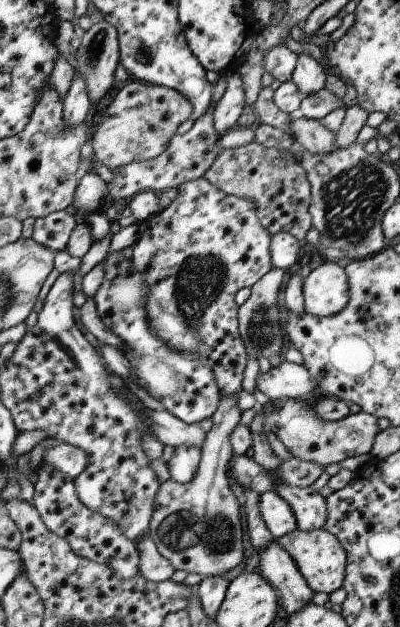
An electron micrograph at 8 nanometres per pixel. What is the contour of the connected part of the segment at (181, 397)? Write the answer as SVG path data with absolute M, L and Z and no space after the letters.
M117 252L107 255L103 262L105 277L94 298L96 308L106 328L125 343L125 355L137 374L137 384L150 392L151 397L161 401L163 408L170 411L171 415L185 423L197 424L212 417L221 400L214 371L191 353L173 351L164 340L154 335L147 317L149 285L131 261Z

